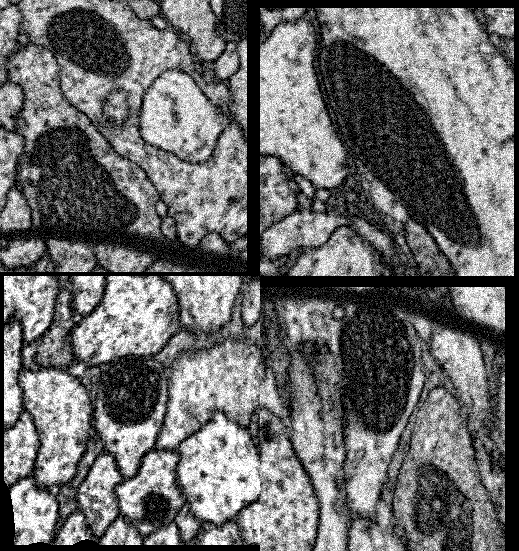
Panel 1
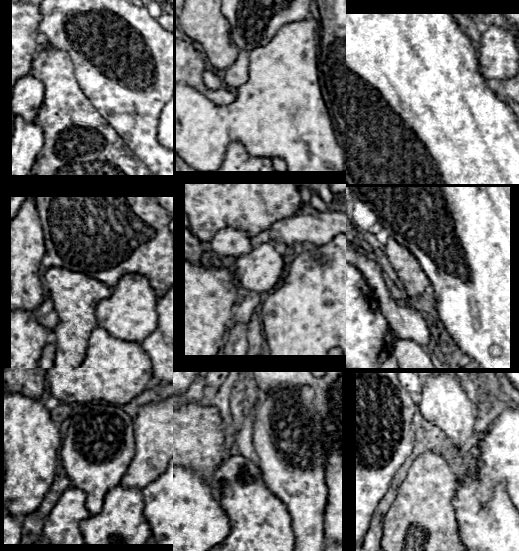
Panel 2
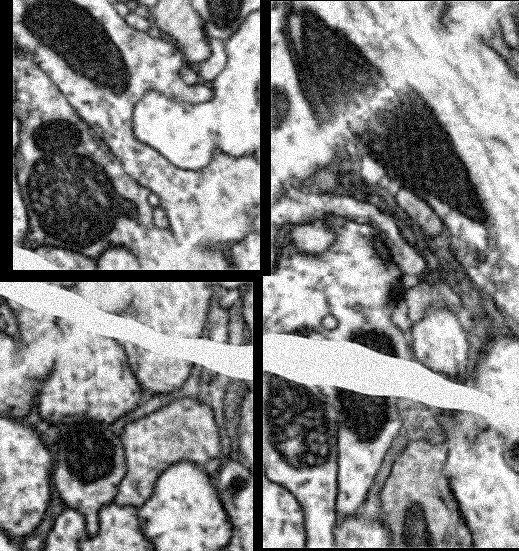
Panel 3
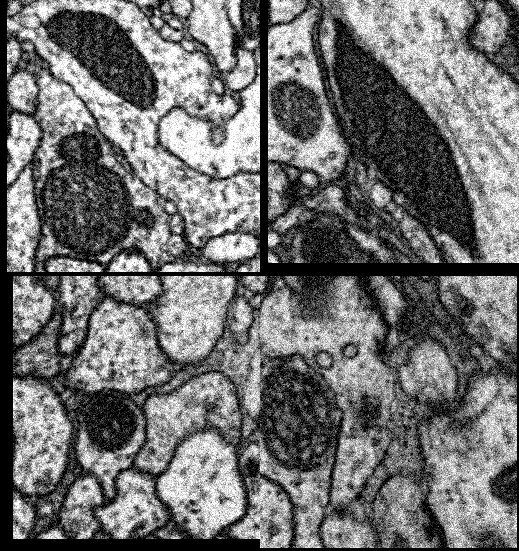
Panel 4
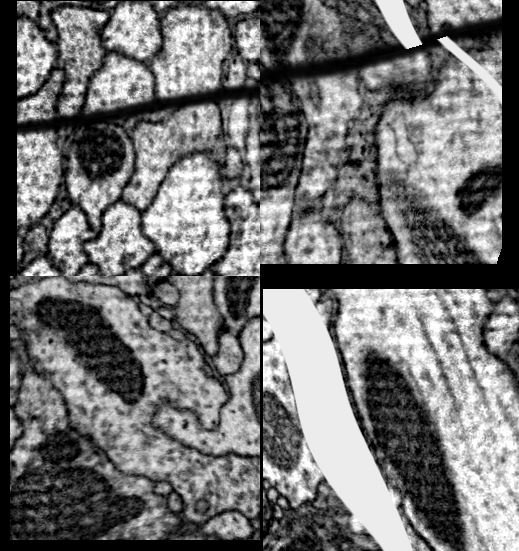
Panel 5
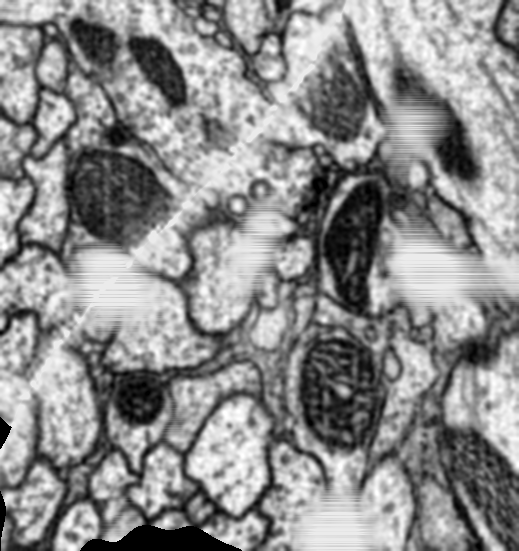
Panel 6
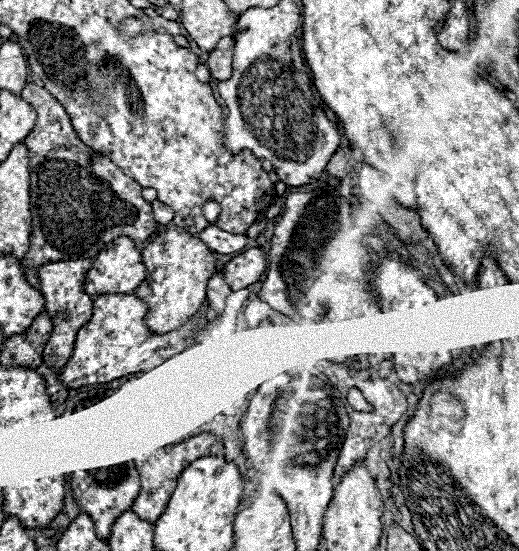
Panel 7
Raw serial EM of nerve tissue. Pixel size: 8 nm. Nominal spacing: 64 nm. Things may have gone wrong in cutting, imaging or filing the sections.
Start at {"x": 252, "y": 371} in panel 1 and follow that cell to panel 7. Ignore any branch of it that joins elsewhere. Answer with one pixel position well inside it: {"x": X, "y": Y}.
{"x": 159, "y": 468}

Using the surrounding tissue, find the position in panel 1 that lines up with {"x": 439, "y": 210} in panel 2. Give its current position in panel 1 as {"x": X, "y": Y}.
{"x": 453, "y": 182}

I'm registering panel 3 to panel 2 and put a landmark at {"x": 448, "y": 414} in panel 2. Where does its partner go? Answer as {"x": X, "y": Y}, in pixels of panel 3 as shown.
{"x": 446, "y": 361}

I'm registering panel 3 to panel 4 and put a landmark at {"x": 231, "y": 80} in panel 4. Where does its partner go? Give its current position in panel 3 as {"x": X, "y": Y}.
{"x": 203, "y": 67}

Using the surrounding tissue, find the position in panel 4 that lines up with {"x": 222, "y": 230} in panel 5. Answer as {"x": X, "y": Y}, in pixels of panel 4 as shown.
{"x": 238, "y": 488}

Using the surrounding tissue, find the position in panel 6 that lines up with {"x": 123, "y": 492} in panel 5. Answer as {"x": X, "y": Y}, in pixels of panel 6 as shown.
{"x": 168, "y": 190}

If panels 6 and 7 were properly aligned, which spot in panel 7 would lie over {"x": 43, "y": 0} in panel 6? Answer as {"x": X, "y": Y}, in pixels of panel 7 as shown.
{"x": 0, "y": 4}

